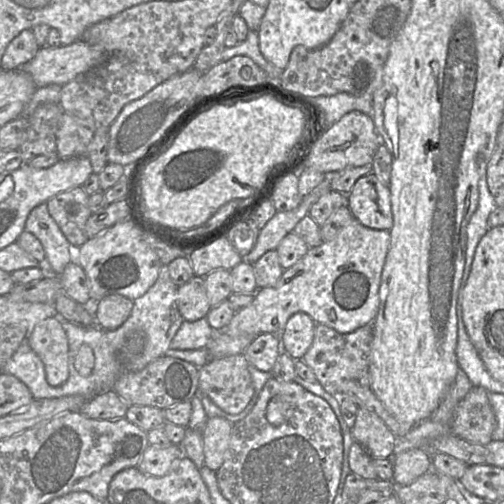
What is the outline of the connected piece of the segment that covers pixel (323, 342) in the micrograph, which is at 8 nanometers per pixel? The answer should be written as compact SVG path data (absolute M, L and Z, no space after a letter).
M373 322L345 334L326 325L316 324L312 345L302 361L313 370L317 382L326 392L336 397L345 397L342 395L344 385L350 380L357 380L368 369L372 340Z

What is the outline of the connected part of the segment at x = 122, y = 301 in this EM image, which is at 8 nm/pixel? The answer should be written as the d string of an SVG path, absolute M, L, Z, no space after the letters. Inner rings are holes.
M121 295L106 296L93 306L95 326L105 330L114 330L121 326L129 317L133 301Z

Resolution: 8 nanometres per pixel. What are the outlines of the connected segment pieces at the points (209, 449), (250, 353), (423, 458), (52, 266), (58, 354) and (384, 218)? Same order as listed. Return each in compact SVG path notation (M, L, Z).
M222 417L207 420L202 431L205 466L216 472L224 462L233 429L232 422Z
M259 334L244 351L249 364L263 372L272 371L281 353L282 342L274 334Z
M411 448L401 453L393 453L392 481L396 485L408 485L431 468L430 454L424 448Z
M42 203L31 210L25 231L35 235L45 250L47 273L61 275L71 262L70 247L73 246L62 233L55 220L49 214L47 204Z
M57 314L39 322L30 332L27 343L45 366L46 380L60 386L69 377L68 338Z
M373 174L360 177L347 194L347 206L363 226L387 230L393 226L390 190Z

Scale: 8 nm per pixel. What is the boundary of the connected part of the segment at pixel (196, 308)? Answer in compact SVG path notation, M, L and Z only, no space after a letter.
M193 276L177 288L177 305L185 321L193 322L206 318L211 305L207 297L204 277Z

